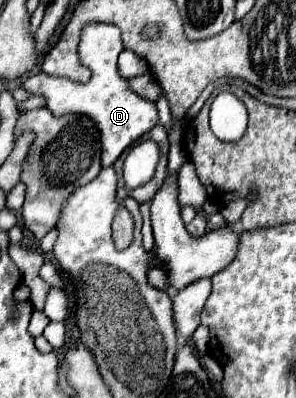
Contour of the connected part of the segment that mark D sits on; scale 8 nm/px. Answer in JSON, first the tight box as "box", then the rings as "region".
{"box":[21,24,157,168],"region":[[[89,24],[81,32],[79,56],[83,64],[91,70],[91,80],[87,84],[73,82],[69,78],[49,76],[45,72],[35,72],[21,82],[21,88],[31,96],[43,96],[45,108],[53,112],[55,118],[65,114],[87,116],[101,136],[101,166],[109,168],[121,156],[121,152],[131,146],[137,138],[149,132],[157,124],[157,108],[143,96],[137,96],[127,88],[127,80],[117,72],[117,56],[123,50],[121,32],[113,24]]]}

